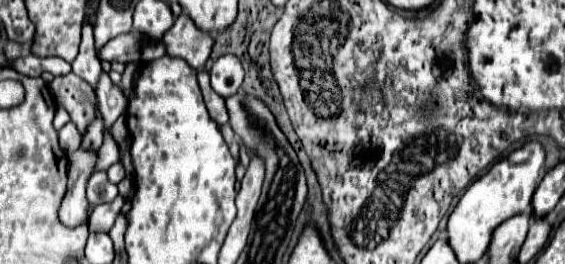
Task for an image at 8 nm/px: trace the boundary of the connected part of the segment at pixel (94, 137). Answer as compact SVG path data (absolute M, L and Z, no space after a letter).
M98 114L98 118L88 126L88 132L82 138L82 148L100 148L102 146L102 116Z

